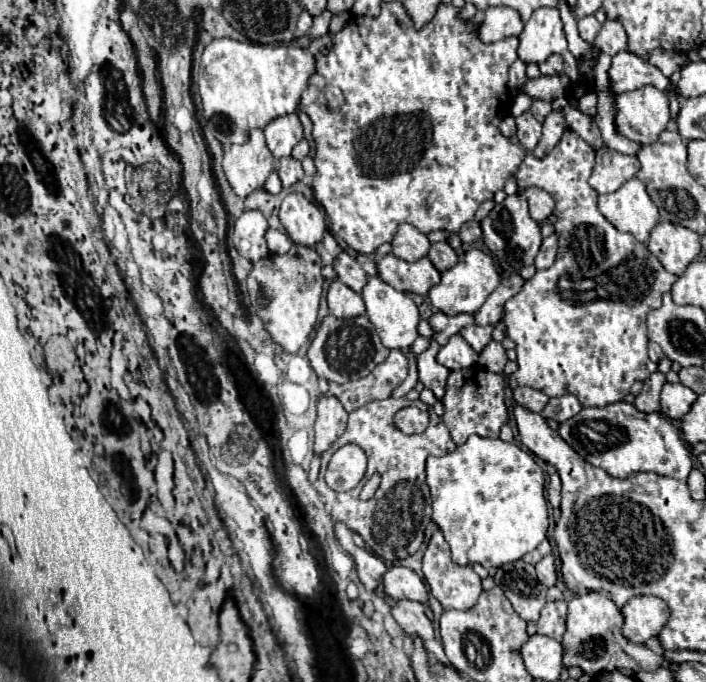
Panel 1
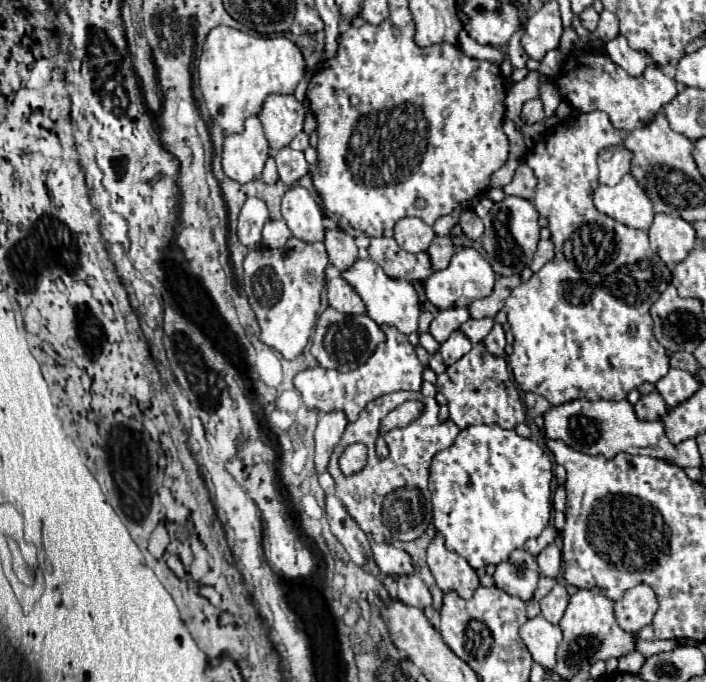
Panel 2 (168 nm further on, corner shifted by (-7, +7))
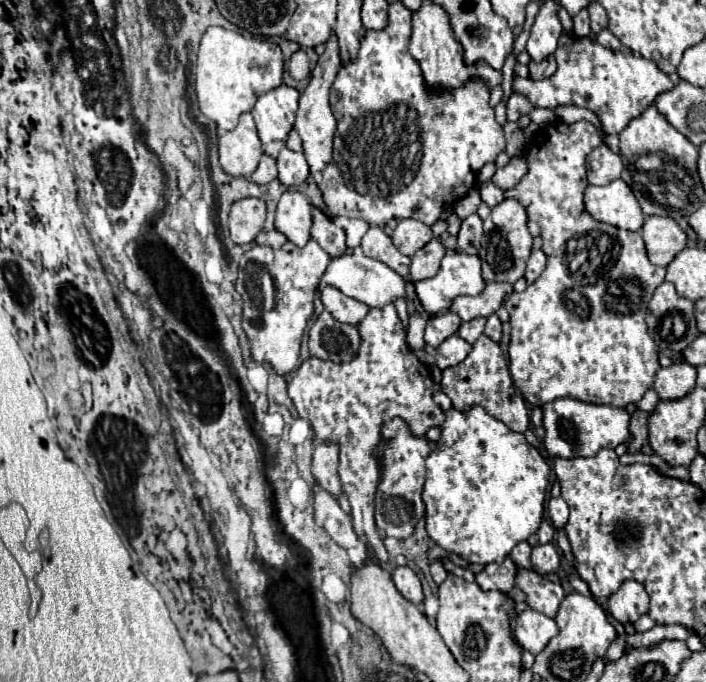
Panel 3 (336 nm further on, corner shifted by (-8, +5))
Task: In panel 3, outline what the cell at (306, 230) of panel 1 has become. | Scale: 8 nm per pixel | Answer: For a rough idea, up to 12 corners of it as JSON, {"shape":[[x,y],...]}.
{"shape":[[286,191],[276,207],[276,229],[304,247],[312,203]]}

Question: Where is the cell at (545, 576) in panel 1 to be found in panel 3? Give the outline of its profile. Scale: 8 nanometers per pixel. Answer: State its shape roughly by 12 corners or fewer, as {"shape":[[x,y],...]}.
{"shape":[[552,543],[532,549],[538,573],[556,573],[558,549]]}

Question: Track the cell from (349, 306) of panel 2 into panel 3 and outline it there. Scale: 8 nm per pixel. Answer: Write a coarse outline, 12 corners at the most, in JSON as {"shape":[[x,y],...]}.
{"shape":[[326,285],[324,309],[336,321],[360,323],[368,305]]}

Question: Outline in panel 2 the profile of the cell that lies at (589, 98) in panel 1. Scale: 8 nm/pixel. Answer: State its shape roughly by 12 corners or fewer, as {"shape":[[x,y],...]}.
{"shape":[[603,111],[525,157],[555,257],[505,313],[521,393],[621,401],[669,371],[671,271],[599,213]]}

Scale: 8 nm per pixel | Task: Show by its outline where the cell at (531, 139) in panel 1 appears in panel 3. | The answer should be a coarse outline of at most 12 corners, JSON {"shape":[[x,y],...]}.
{"shape":[[524,95],[508,99],[508,121],[530,115],[532,103]]}

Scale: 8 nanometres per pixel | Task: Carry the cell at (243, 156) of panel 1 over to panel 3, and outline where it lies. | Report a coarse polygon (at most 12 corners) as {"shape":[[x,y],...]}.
{"shape":[[244,113],[218,137],[220,165],[250,177],[264,155],[256,125]]}

